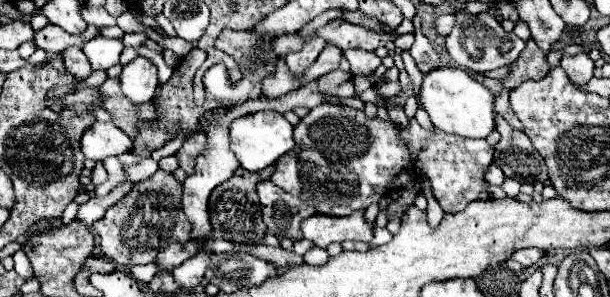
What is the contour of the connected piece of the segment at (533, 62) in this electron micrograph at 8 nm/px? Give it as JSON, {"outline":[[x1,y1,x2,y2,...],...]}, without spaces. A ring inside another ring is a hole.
{"outline":[[532,39,526,43,526,49,522,51,522,59,516,61,508,75,504,77,504,81,500,81,500,85,504,89,516,89,520,83,528,81,528,79,544,79,546,73,550,71,548,63,544,61,544,53,532,43]]}

